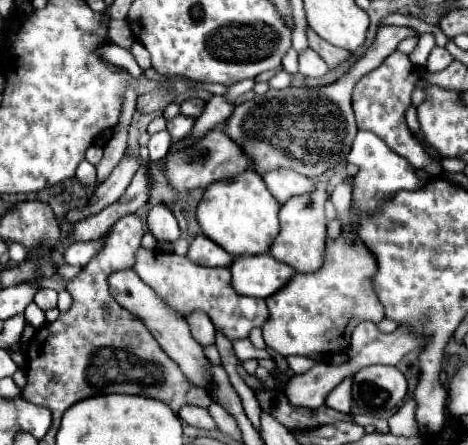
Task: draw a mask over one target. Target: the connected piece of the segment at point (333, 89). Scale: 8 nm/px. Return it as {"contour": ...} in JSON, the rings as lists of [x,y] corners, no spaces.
{"contour":[[[410,26],[380,28],[372,48],[336,84],[316,90],[290,86],[284,90],[268,90],[264,96],[254,96],[252,100],[234,108],[232,116],[228,118],[230,122],[226,126],[226,134],[246,150],[258,174],[276,168],[290,168],[308,178],[324,174],[328,168],[332,168],[332,164],[346,160],[358,132],[350,102],[354,84],[364,74],[378,68],[382,60],[396,50],[398,42],[408,36],[418,36],[418,32]]]}

